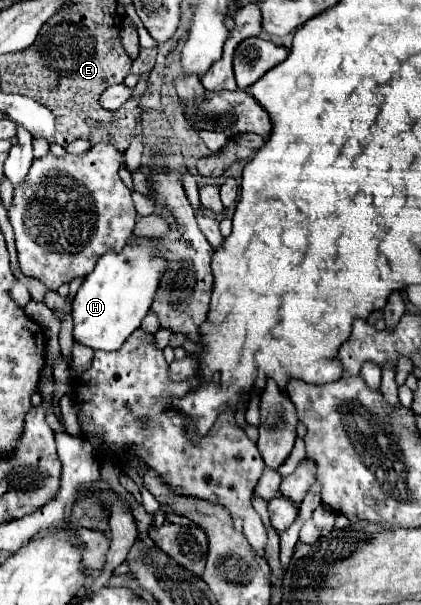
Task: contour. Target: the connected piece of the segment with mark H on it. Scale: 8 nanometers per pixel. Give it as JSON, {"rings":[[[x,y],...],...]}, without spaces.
{"rings":[[[130,236],[130,240],[124,244],[124,248],[120,252],[116,250],[108,250],[96,264],[96,268],[84,278],[80,290],[74,296],[74,304],[72,304],[72,316],[74,316],[74,340],[94,348],[94,350],[118,350],[122,346],[122,342],[126,342],[126,338],[134,332],[134,328],[140,326],[142,318],[146,316],[146,312],[152,306],[152,298],[158,290],[160,278],[166,272],[166,258],[160,254],[162,248],[158,246],[158,240],[152,236]]]}

